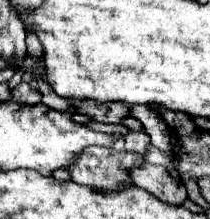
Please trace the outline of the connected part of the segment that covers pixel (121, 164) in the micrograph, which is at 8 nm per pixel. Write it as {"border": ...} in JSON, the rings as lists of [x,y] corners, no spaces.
{"border":[[[85,149],[85,155],[69,167],[75,183],[101,189],[117,191],[133,185],[131,169],[141,167],[145,159],[139,153],[117,153],[113,149]]]}

